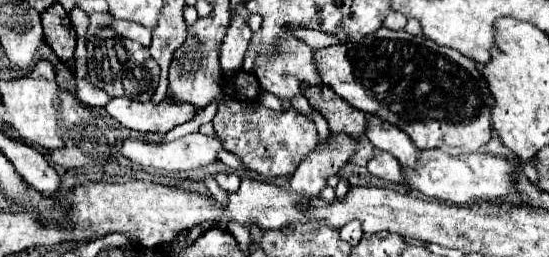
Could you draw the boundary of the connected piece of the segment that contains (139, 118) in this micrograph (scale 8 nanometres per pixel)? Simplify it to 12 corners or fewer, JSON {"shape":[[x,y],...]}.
{"shape":[[111,99],[105,111],[127,129],[161,135],[195,109],[165,99]]}

